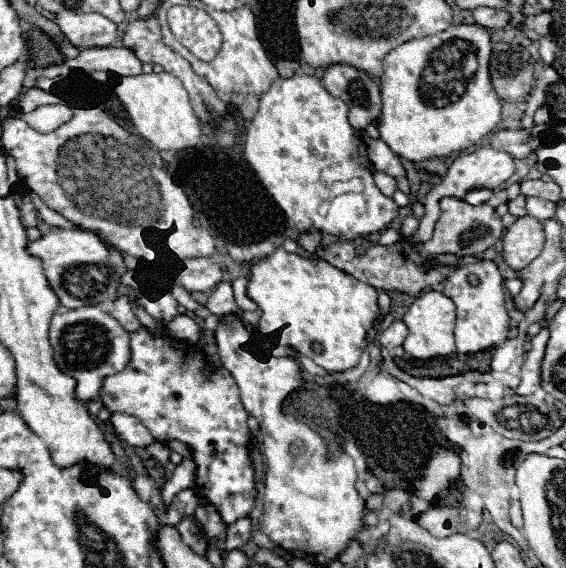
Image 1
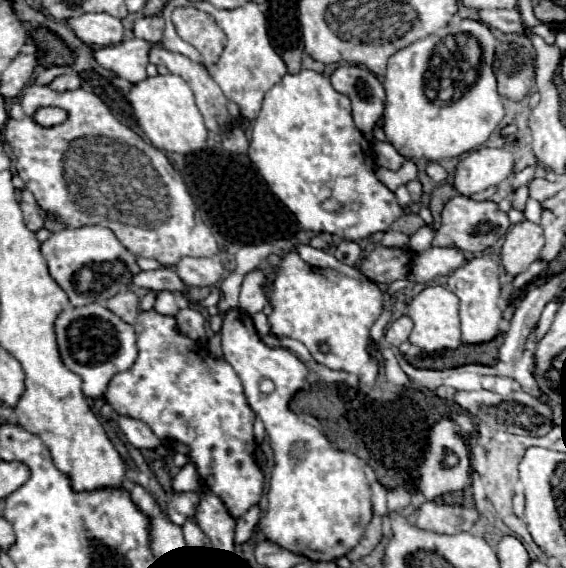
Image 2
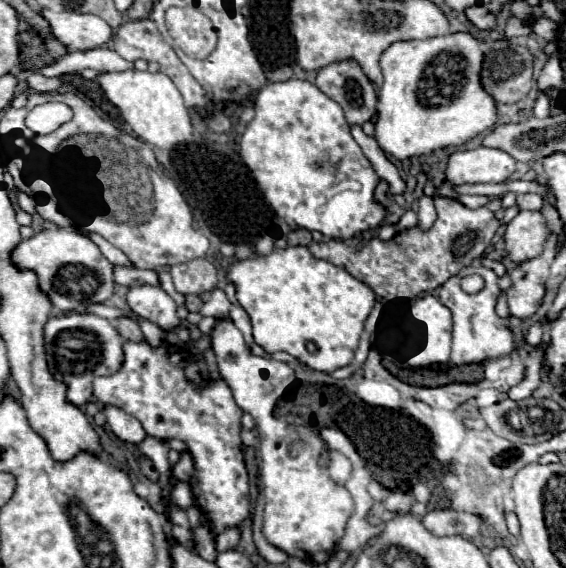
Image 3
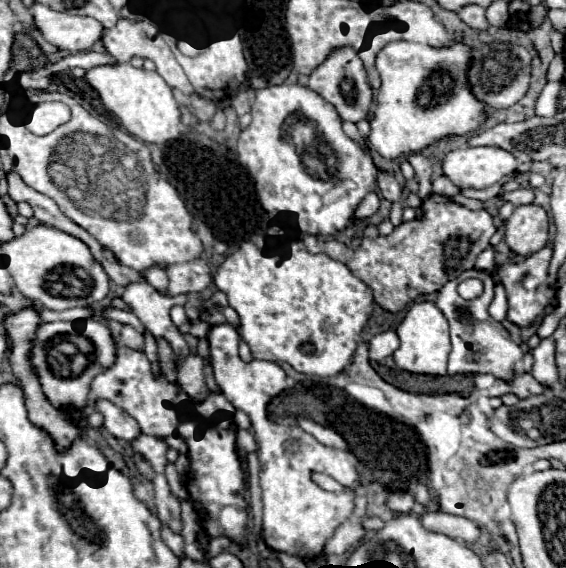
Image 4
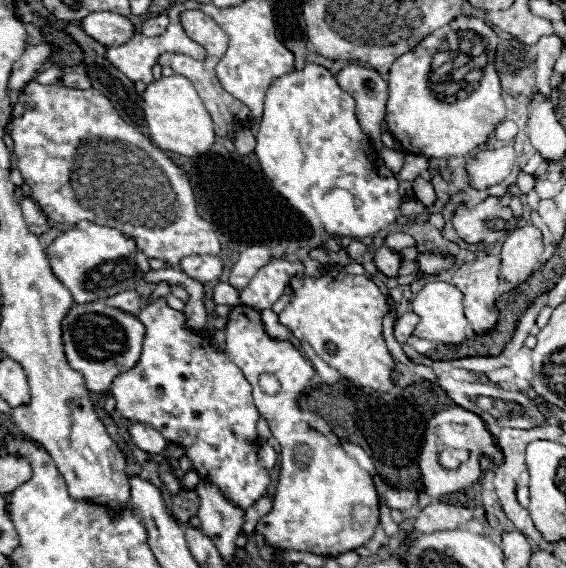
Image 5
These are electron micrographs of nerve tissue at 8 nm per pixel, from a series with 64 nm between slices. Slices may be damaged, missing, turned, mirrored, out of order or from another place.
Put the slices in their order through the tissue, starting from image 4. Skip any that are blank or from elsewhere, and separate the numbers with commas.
4, 3, 1, 2, 5

